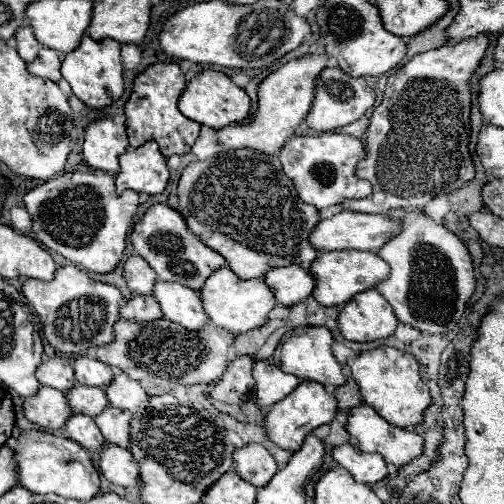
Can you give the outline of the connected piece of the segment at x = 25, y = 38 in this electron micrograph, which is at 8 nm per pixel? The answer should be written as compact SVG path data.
M23 26L19 28L19 32L15 34L17 38L17 52L19 56L25 60L25 62L33 62L37 52L41 50L41 44L37 42L35 34L33 34L33 28L31 26Z

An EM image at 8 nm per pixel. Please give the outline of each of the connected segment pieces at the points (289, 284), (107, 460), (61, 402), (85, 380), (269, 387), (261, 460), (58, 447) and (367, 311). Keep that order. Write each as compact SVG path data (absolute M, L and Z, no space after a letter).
M299 264L287 268L271 268L265 274L265 284L269 284L273 294L277 296L277 304L283 306L293 306L311 296L315 288L313 280L315 278L311 276L311 272Z
M105 444L105 448L99 452L99 466L101 466L103 476L109 482L113 482L121 488L131 488L131 490L141 488L139 464L127 448L117 448L115 444Z
M45 386L37 390L37 396L25 400L23 408L25 416L43 430L61 430L65 422L73 416L73 410L69 408L65 394Z
M87 354L77 356L73 362L75 378L79 384L85 386L109 386L113 380L113 370L105 362L91 358Z
M255 360L253 364L255 378L255 400L261 408L267 408L287 394L291 394L299 386L299 378L293 374L285 374L277 364L269 360Z
M247 444L245 448L235 450L235 470L255 488L263 488L275 476L277 464L261 444Z
M25 430L23 438L15 442L15 460L19 468L19 482L35 494L59 494L87 502L99 494L99 472L93 466L87 450L63 436L51 432Z
M375 288L357 294L339 314L341 334L353 342L383 340L395 332L397 324L393 308Z

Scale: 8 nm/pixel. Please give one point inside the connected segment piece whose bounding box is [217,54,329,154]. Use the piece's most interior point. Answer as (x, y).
(285, 96)

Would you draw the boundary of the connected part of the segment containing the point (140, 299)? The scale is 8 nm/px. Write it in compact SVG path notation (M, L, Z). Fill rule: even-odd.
M133 296L121 308L121 318L127 318L131 322L153 322L163 318L163 312L153 296Z

